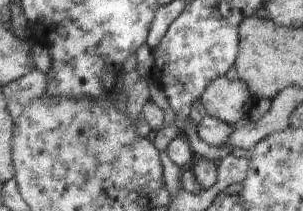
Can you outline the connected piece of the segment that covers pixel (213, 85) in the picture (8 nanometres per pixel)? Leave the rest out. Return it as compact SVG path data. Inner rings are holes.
M221 76L210 83L200 102L205 106L207 115L234 127L237 121L250 119L257 100L246 83L239 79L229 81Z

